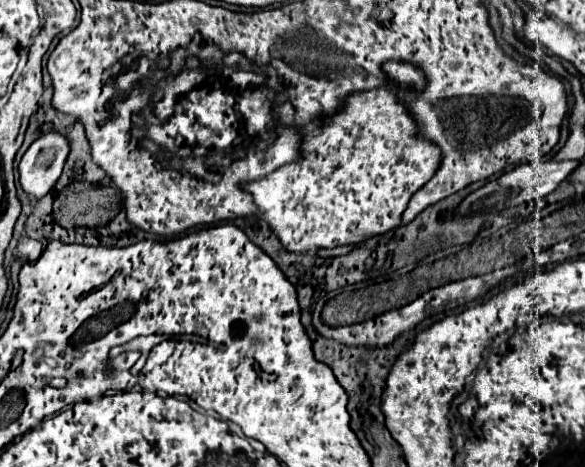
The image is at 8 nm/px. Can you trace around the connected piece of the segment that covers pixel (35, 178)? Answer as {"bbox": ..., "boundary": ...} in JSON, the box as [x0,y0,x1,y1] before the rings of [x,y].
{"bbox":[18,133,68,199],"boundary":[[[46,133],[24,153],[18,173],[24,193],[42,199],[58,181],[68,155],[68,139],[60,133]]]}

